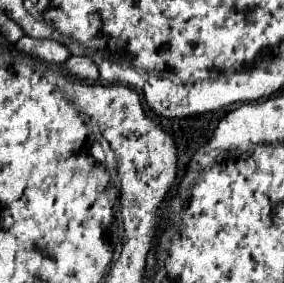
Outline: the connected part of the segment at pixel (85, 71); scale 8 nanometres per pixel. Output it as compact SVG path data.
M68 57L64 63L66 73L82 79L82 81L98 81L98 67L88 57Z

